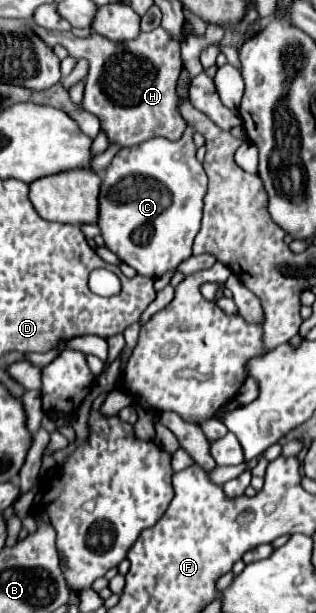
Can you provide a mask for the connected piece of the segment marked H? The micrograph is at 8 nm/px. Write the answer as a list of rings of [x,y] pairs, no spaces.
[[[28,22],[28,26],[32,32],[36,32],[36,36],[42,38],[46,46],[62,44],[70,56],[86,58],[90,62],[90,70],[84,84],[82,106],[86,112],[94,114],[100,120],[100,128],[108,136],[108,144],[118,144],[124,148],[124,146],[142,144],[156,136],[168,140],[178,140],[182,136],[186,128],[186,120],[182,120],[182,114],[178,112],[178,96],[176,96],[176,80],[182,70],[180,42],[174,40],[162,26],[158,26],[152,32],[140,32],[138,40],[128,40],[122,44],[114,40],[106,40],[104,36],[96,36],[94,32],[90,38],[76,38],[72,32],[52,32],[52,30],[38,28],[34,22]]]

